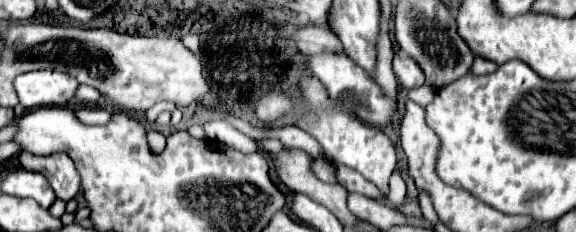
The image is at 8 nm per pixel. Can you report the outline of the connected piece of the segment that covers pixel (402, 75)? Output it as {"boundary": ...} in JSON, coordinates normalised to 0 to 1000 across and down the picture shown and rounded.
{"boundary":[[[689,228],[686,254],[682,254],[682,306],[686,306],[686,332],[689,332],[693,366],[703,375],[703,384],[717,384],[717,375],[727,375],[727,366],[738,358],[734,297],[710,237]]]}

